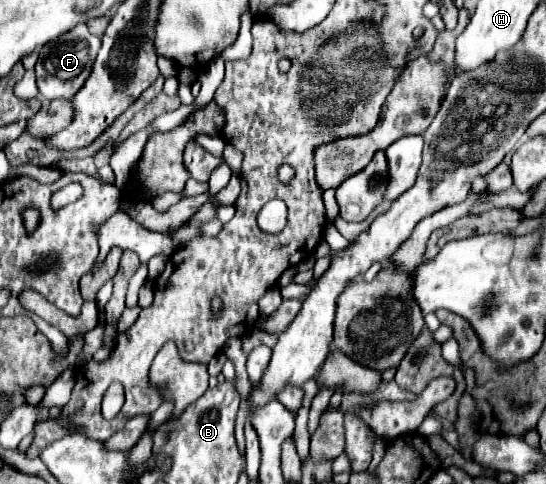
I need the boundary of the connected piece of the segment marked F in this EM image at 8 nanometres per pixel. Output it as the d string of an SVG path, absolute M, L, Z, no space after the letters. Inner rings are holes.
M78 24L66 36L56 38L54 42L48 42L40 50L40 58L36 64L36 78L38 78L38 88L40 88L40 98L50 100L50 98L72 98L84 80L88 78L92 70L92 62L98 54L100 48L100 38L96 38L86 24ZM48 96L48 98L46 98Z

